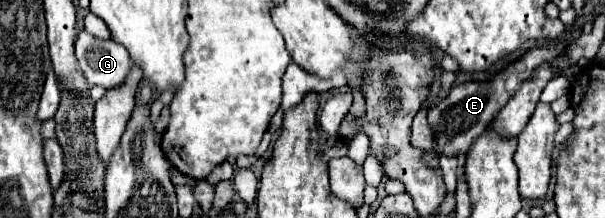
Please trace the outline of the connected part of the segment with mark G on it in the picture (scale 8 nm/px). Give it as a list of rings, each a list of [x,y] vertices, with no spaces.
[[[85,29],[75,39],[75,55],[79,67],[91,85],[113,89],[129,75],[133,65],[127,49],[113,39],[99,39]]]

